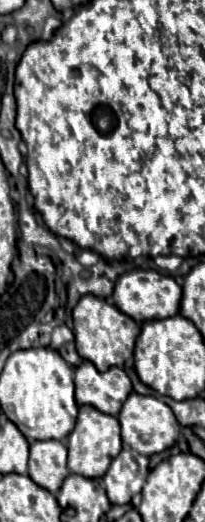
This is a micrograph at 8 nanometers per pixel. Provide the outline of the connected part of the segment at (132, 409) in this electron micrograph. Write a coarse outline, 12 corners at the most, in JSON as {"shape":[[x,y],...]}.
{"shape":[[131,393],[123,443],[141,455],[173,447],[179,423],[157,397]]}

